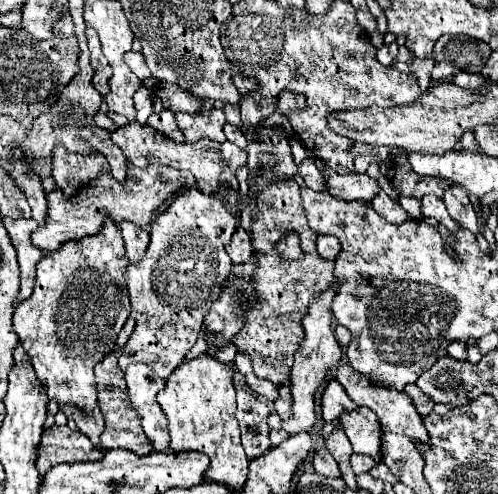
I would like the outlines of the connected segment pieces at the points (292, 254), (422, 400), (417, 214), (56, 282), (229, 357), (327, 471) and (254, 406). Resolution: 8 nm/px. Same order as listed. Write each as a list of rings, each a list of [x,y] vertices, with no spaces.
[[[291,230],[285,238],[281,238],[275,244],[277,254],[281,256],[281,260],[301,260],[303,252],[301,252],[301,242],[299,242],[299,234],[295,230]]]
[[[409,384],[407,388],[405,388],[405,392],[407,392],[407,396],[413,400],[413,404],[415,404],[415,408],[419,410],[419,414],[425,418],[425,414],[429,414],[433,410],[433,400],[426,396],[415,386],[415,384]]]
[[[399,196],[399,200],[401,200],[401,206],[403,206],[403,210],[405,210],[405,212],[407,212],[411,218],[415,218],[415,220],[423,218],[423,214],[421,214],[421,208],[419,208],[419,200],[405,198],[405,196]]]
[[[105,222],[103,230],[83,240],[69,240],[55,252],[45,254],[37,264],[37,278],[33,294],[23,300],[13,314],[13,328],[29,354],[29,360],[41,382],[41,390],[49,400],[63,406],[75,406],[83,416],[89,416],[97,406],[97,388],[93,366],[109,354],[115,346],[115,338],[129,318],[129,292],[125,290],[123,272],[127,268],[125,246],[119,228],[113,222]]]
[[[230,341],[228,344],[225,345],[225,348],[220,350],[216,354],[216,358],[225,364],[228,364],[233,362],[235,364],[235,355],[236,355],[236,347],[234,344]]]
[[[319,448],[319,450],[315,452],[313,468],[315,468],[317,474],[327,476],[327,478],[329,478],[329,476],[331,476],[331,478],[341,476],[341,472],[339,472],[339,468],[337,468],[337,462],[335,462],[335,458],[329,454],[327,448]]]
[[[235,366],[233,377],[236,390],[237,408],[235,418],[239,420],[241,428],[241,444],[245,448],[245,454],[249,460],[265,454],[269,450],[269,426],[267,418],[271,414],[269,404],[259,394],[245,392],[247,380]]]

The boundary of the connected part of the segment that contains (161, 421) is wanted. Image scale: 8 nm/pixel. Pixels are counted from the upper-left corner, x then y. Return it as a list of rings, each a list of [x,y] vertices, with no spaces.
[[[131,364],[125,370],[125,380],[129,388],[129,400],[137,414],[141,416],[141,426],[145,436],[151,440],[155,450],[169,450],[167,418],[157,402],[157,392],[165,387],[165,380],[159,378],[145,364]]]

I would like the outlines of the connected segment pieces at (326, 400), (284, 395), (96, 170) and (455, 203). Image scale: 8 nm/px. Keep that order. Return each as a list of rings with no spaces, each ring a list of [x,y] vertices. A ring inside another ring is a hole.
[[[329,380],[327,388],[323,392],[323,398],[321,398],[323,420],[333,422],[343,412],[351,412],[351,410],[355,410],[355,402],[347,396],[347,392],[343,390],[343,386],[337,380]]]
[[[277,384],[275,388],[277,388],[277,392],[279,392],[277,400],[273,402],[275,412],[277,412],[281,418],[287,418],[287,416],[291,414],[291,394],[289,394],[289,386]]]
[[[55,146],[53,150],[53,178],[65,198],[77,196],[81,188],[89,186],[103,172],[109,172],[109,162],[103,154],[83,156],[67,152],[63,146]]]
[[[461,186],[449,188],[449,192],[443,194],[443,202],[451,214],[451,218],[461,226],[471,230],[475,236],[481,232],[481,224],[477,220],[477,214],[469,202],[467,190],[461,190]]]

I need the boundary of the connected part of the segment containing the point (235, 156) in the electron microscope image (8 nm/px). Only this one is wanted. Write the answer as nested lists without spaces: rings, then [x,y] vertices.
[[[231,142],[221,144],[221,152],[223,152],[223,158],[225,158],[227,166],[231,168],[231,172],[237,172],[239,168],[243,168],[247,164],[247,152]]]

